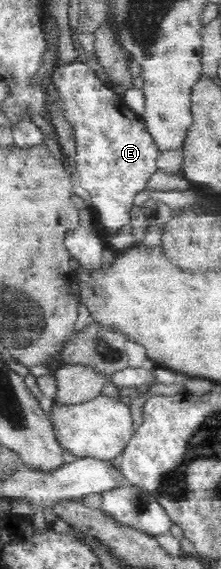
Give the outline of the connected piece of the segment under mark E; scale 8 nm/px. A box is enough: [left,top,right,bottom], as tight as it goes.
[55,62,159,233]

